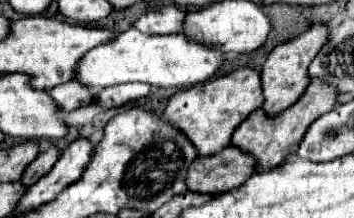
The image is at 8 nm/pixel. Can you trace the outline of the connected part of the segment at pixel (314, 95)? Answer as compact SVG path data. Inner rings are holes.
M312 80L306 88L306 92L298 98L294 106L284 110L278 116L268 116L262 110L252 112L232 134L232 146L238 146L242 152L248 152L256 158L256 170L266 172L274 166L278 166L288 154L294 154L298 150L298 142L302 140L302 134L306 134L310 122L314 118L326 114L326 110L332 110L338 102L334 102L334 90L330 86L322 86L322 82Z

